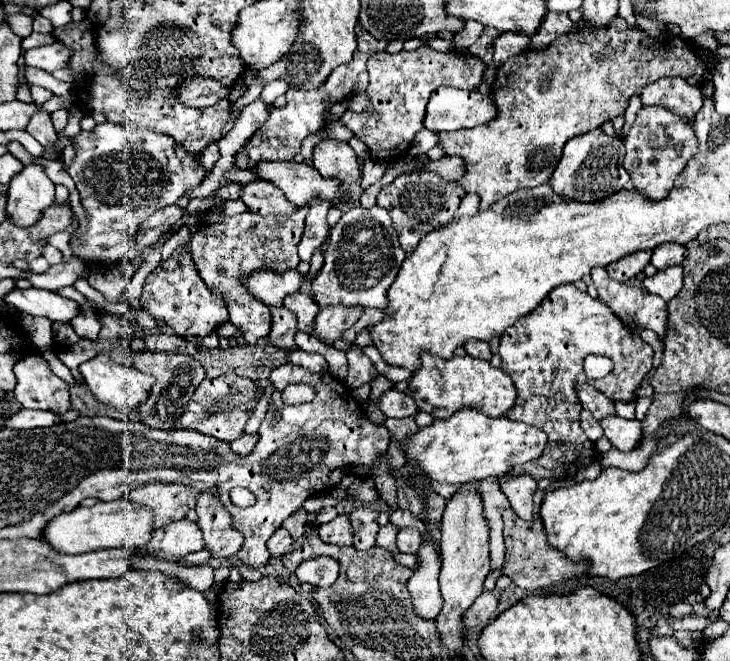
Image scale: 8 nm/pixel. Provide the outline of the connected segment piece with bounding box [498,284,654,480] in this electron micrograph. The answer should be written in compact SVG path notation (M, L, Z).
M574 284L556 286L534 312L515 324L502 332L498 350L502 370L514 380L518 390L516 408L512 408L506 416L510 420L542 428L548 434L548 448L540 458L522 464L512 472L524 472L534 480L574 478L578 468L588 466L598 458L598 452L582 432L580 422L574 422L582 410L574 394L574 382L584 372L584 358L588 354L608 356L614 362L614 370L602 380L592 380L592 386L608 398L630 402L636 398L642 378L652 368L654 352L650 352L648 344L640 336L632 336L624 324L612 316L612 310L608 310L606 304L600 304L598 298L594 300L586 292L580 292Z

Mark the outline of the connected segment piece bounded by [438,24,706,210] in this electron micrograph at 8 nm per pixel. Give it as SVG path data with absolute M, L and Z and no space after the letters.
M626 24L628 30L616 30L616 26L592 26L592 28L572 28L572 32L556 38L548 48L544 50L528 50L528 52L522 52L518 56L512 56L510 60L506 60L498 72L496 72L496 80L492 84L492 96L496 100L496 106L498 106L498 116L488 124L488 126L476 126L476 128L462 128L462 130L454 130L454 132L442 132L438 134L440 136L440 148L448 154L448 156L462 156L466 160L466 174L462 176L462 180L458 184L462 184L462 188L466 192L476 192L480 196L480 210L486 210L490 208L496 200L508 196L510 192L514 190L520 190L520 188L534 188L534 186L540 186L540 184L546 184L554 172L554 168L558 166L560 162L560 154L562 154L562 148L564 144L574 138L574 136L580 136L580 134L586 134L586 132L592 132L596 128L600 128L604 122L608 120L614 120L616 116L624 116L626 108L628 108L628 102L630 98L636 94L642 92L644 86L660 80L660 78L674 78L674 76L680 76L684 78L688 84L692 86L698 86L702 82L702 76L706 72L706 64L702 62L702 54L698 52L696 44L692 40L684 40L682 36L674 36L670 32L662 32L660 36L654 36L650 38L644 30L638 30L638 28L632 28Z

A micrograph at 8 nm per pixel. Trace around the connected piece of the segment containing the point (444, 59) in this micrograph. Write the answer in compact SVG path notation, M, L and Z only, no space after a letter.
M426 44L412 52L376 52L366 66L370 74L370 84L366 88L366 94L370 94L370 104L364 112L348 110L340 122L350 128L352 134L360 138L378 160L394 160L406 154L414 136L424 128L426 104L438 86L454 86L460 90L478 88L482 74L488 68L472 54L462 54L456 50L436 52Z

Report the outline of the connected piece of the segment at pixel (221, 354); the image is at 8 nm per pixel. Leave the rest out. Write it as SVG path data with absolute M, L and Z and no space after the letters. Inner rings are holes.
M260 340L256 346L236 344L230 348L214 348L214 350L196 350L194 354L206 370L206 378L216 378L226 372L234 372L236 376L262 380L276 366L288 362L288 352L280 352L272 348L268 340Z

